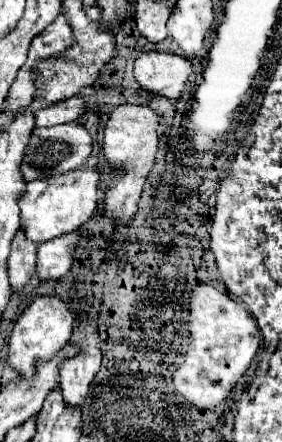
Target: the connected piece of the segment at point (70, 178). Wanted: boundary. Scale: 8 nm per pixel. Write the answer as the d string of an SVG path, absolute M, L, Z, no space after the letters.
M91 168L27 182L27 190L17 200L21 208L21 232L25 232L25 236L35 244L75 232L93 216L97 208L99 188L103 188L103 182L99 178L99 172Z

